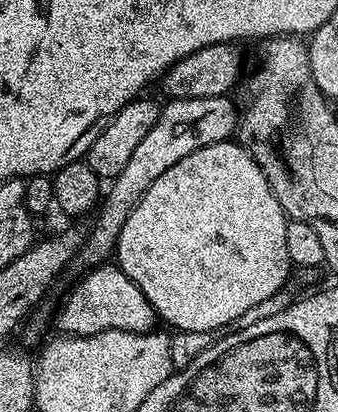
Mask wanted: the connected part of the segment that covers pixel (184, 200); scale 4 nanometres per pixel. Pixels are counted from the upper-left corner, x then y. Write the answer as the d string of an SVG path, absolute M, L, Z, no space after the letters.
M233 139L220 141L203 147L199 151L191 151L191 155L179 159L175 167L167 167L167 171L163 171L163 175L159 175L159 179L155 179L155 183L147 187L141 202L131 211L131 215L127 215L127 223L123 223L123 231L119 231L115 264L118 269L125 272L127 279L137 284L139 291L143 291L143 295L149 300L151 307L156 310L162 322L166 321L167 324L174 325L175 328L182 329L185 333L212 334L219 327L223 327L223 323L228 323L230 319L243 315L243 311L255 307L255 303L263 303L263 299L286 288L288 281L285 280L288 277L290 280L291 277L291 266L287 255L286 220L285 208L279 199L275 199L263 171L255 163L253 156L245 150L245 146Z

